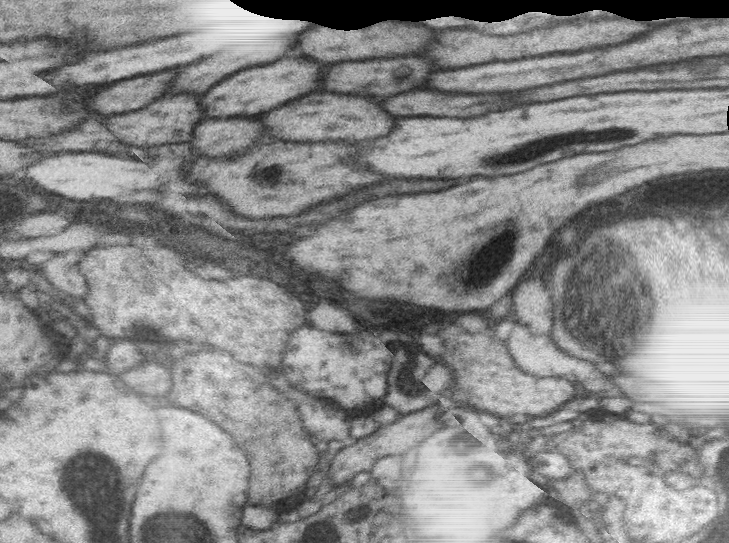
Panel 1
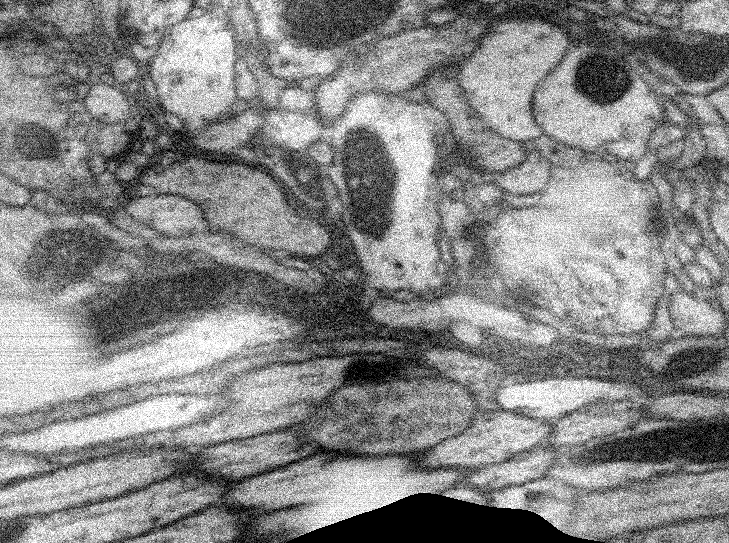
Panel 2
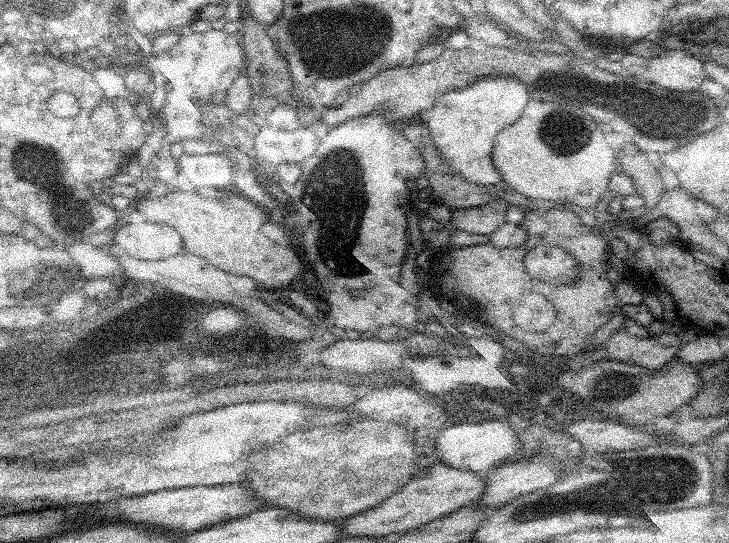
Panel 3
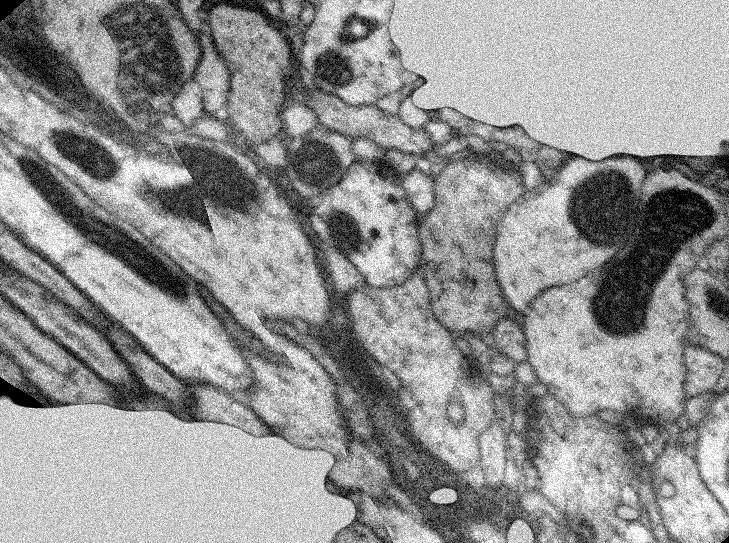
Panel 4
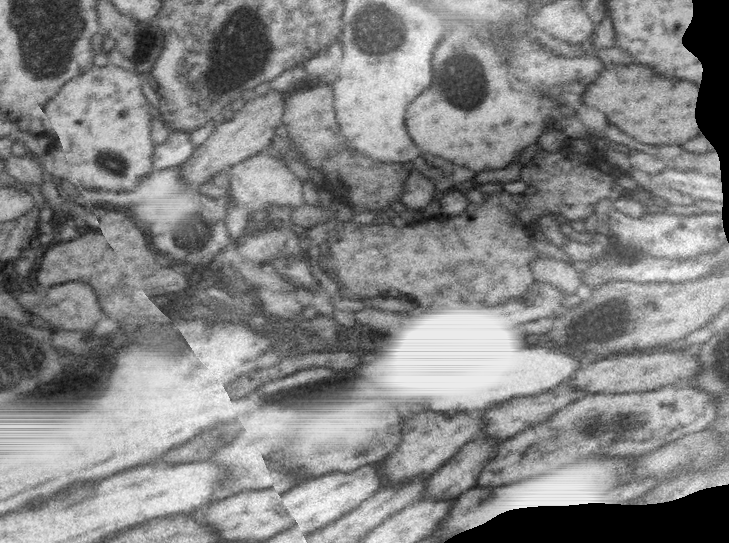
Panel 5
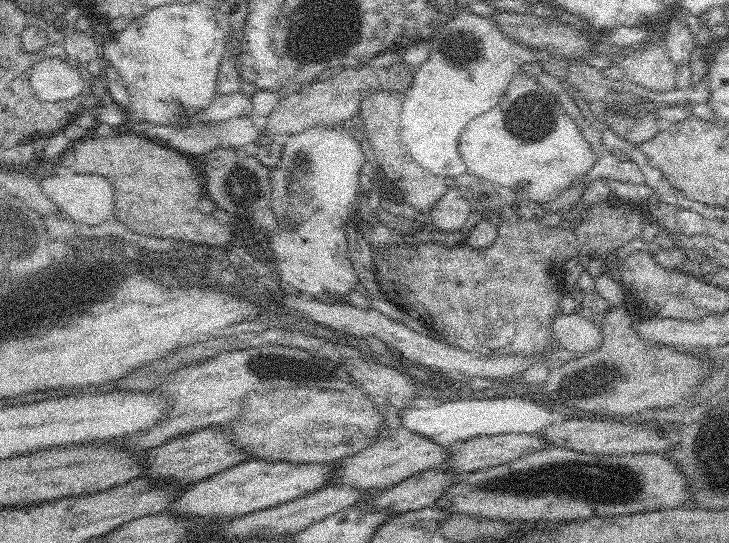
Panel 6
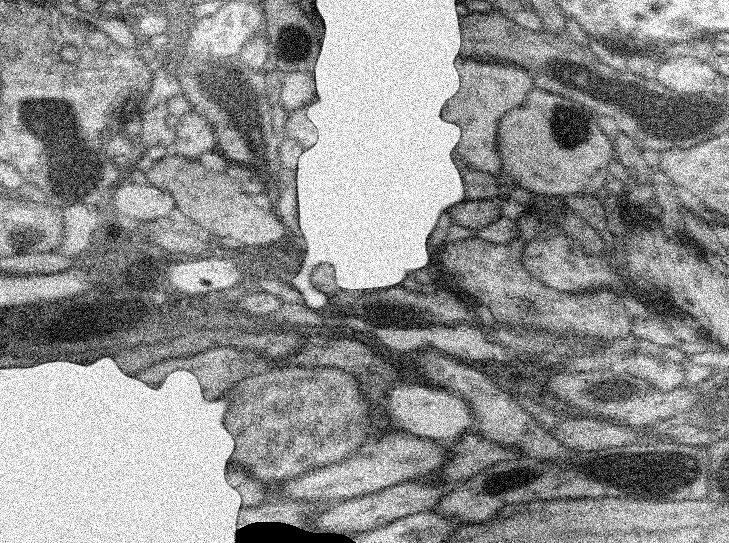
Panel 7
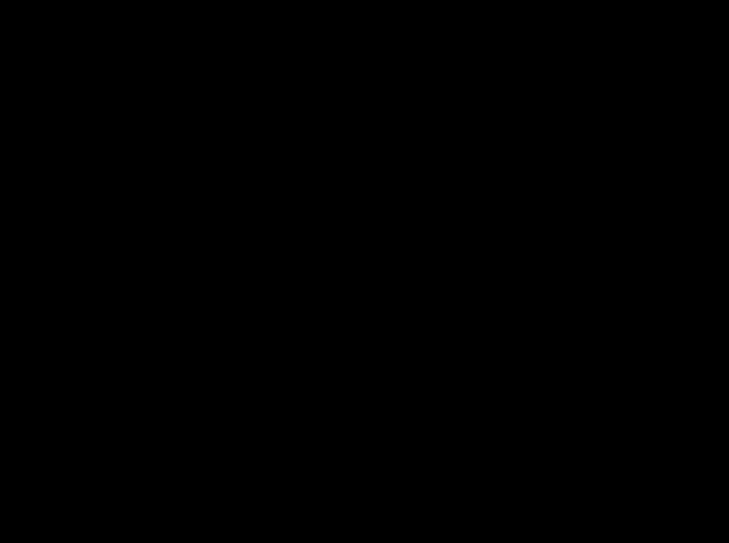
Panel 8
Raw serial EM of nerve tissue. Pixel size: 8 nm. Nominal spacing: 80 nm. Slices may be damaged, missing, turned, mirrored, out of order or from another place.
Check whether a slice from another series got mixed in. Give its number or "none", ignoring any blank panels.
none

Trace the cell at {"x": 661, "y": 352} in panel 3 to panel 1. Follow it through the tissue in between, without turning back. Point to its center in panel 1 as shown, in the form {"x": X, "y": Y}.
{"x": 65, "y": 277}

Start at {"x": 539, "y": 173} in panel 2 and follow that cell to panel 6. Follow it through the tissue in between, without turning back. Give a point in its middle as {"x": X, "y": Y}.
{"x": 453, "y": 211}

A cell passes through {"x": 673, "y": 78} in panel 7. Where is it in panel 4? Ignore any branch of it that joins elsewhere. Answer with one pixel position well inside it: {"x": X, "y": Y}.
{"x": 704, "y": 369}

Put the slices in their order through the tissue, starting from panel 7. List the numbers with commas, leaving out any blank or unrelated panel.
7, 3, 2, 6, 5, 1, 4

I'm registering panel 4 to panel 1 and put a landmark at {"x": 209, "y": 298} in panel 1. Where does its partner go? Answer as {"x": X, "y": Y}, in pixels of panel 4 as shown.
{"x": 406, "y": 355}

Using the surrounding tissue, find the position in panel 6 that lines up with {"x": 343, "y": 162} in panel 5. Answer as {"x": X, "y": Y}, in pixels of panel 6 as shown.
{"x": 396, "y": 163}

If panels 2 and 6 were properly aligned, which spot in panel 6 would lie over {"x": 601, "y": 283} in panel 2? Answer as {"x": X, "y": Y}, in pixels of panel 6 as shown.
{"x": 502, "y": 317}

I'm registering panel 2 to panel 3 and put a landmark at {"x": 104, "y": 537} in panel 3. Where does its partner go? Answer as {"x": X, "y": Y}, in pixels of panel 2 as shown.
{"x": 132, "y": 495}

